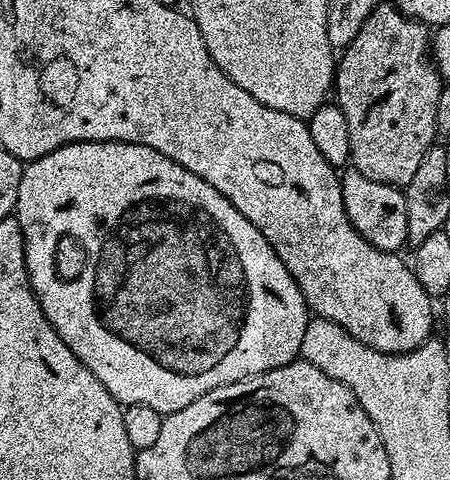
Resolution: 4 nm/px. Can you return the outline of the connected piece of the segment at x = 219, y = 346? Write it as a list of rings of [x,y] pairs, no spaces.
[[[69,143],[44,157],[29,160],[23,166],[22,176],[20,177],[16,221],[20,225],[24,237],[26,268],[30,278],[30,287],[34,290],[34,296],[38,298],[38,304],[44,309],[44,313],[56,329],[56,333],[60,333],[64,345],[68,345],[68,349],[72,349],[72,353],[76,353],[76,357],[80,357],[80,361],[84,365],[88,365],[88,369],[92,369],[92,373],[96,373],[96,377],[100,377],[100,385],[104,385],[104,389],[108,389],[108,393],[112,393],[112,397],[123,405],[128,403],[152,405],[152,409],[163,413],[179,411],[184,409],[184,405],[192,405],[192,401],[196,401],[196,397],[204,397],[204,393],[208,393],[212,389],[223,387],[226,383],[235,383],[241,379],[251,379],[253,375],[283,367],[299,358],[302,342],[304,341],[304,329],[308,322],[308,308],[300,289],[296,285],[296,281],[288,273],[288,269],[282,264],[280,257],[272,249],[272,245],[268,245],[268,241],[260,233],[260,229],[256,229],[256,225],[252,225],[252,221],[248,221],[248,217],[244,217],[244,213],[240,213],[223,195],[216,193],[216,189],[212,189],[212,185],[208,185],[208,181],[200,181],[200,177],[196,177],[196,173],[188,173],[188,169],[184,169],[184,165],[176,165],[176,161],[164,157],[164,153],[160,153],[156,149],[148,149],[148,145],[136,145],[135,143]]]

